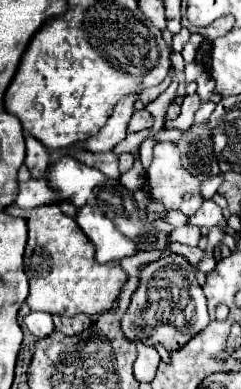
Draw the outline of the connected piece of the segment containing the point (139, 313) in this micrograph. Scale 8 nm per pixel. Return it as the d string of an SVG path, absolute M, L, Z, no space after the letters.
M167 251L161 259L145 265L139 275L139 287L131 297L131 305L121 319L125 335L147 345L163 343L167 351L183 347L193 335L209 325L209 313L201 285L197 283L193 265L177 253Z

